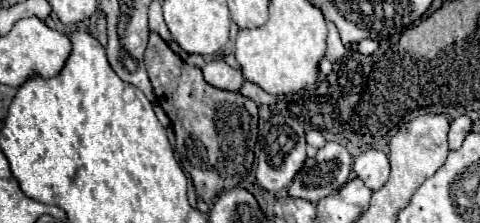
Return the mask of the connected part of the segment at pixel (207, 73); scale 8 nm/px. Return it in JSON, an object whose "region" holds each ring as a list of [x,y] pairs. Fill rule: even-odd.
{"region":[[[222,58],[220,60],[212,60],[208,62],[204,68],[204,80],[216,88],[222,90],[240,90],[240,86],[244,84],[244,76],[240,70],[228,66]]]}

